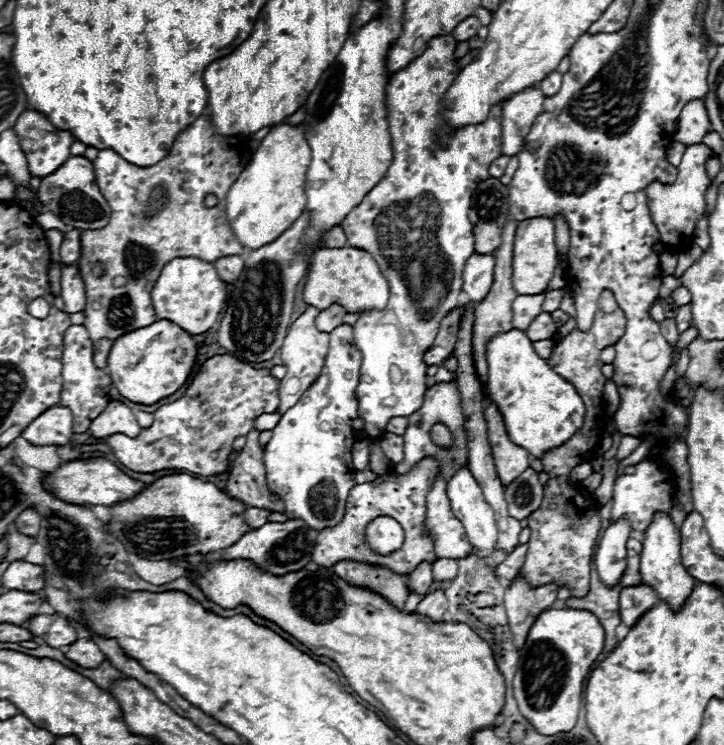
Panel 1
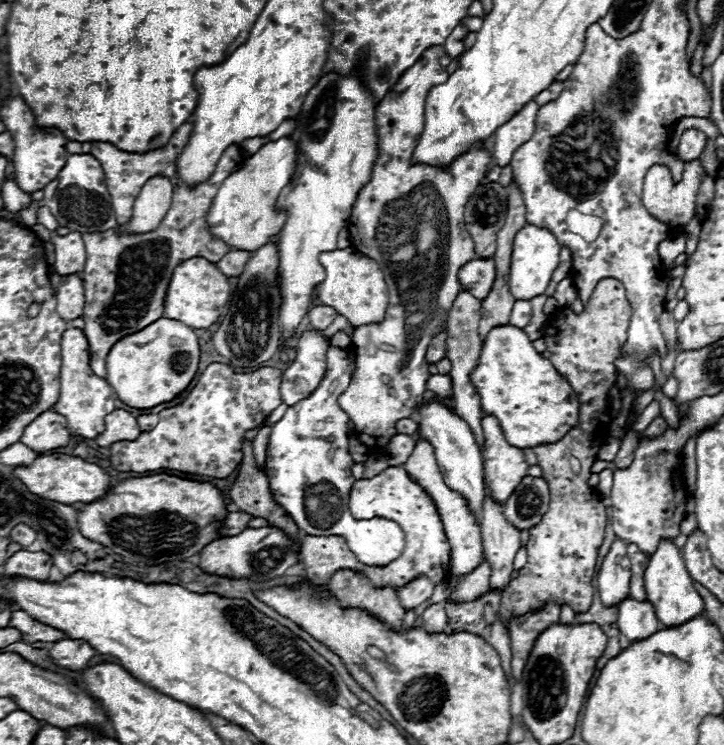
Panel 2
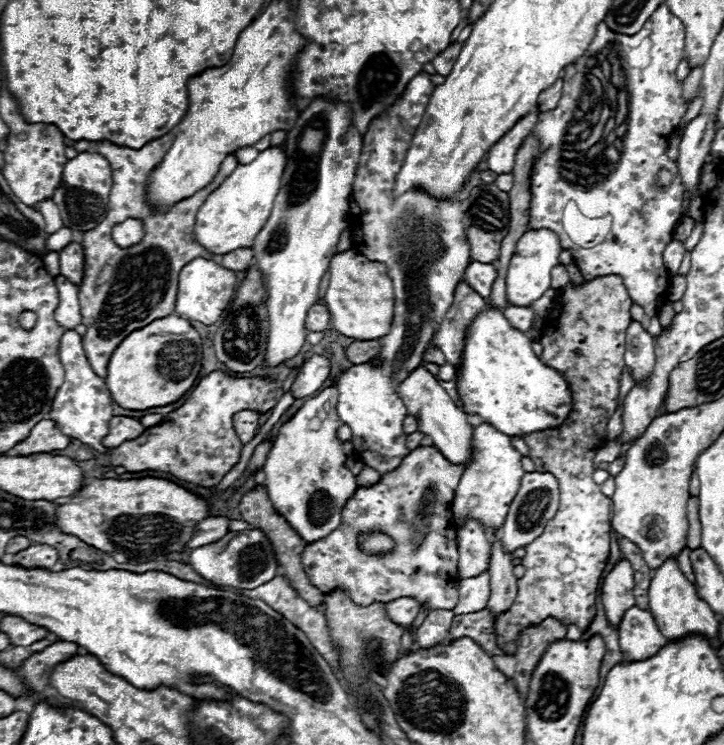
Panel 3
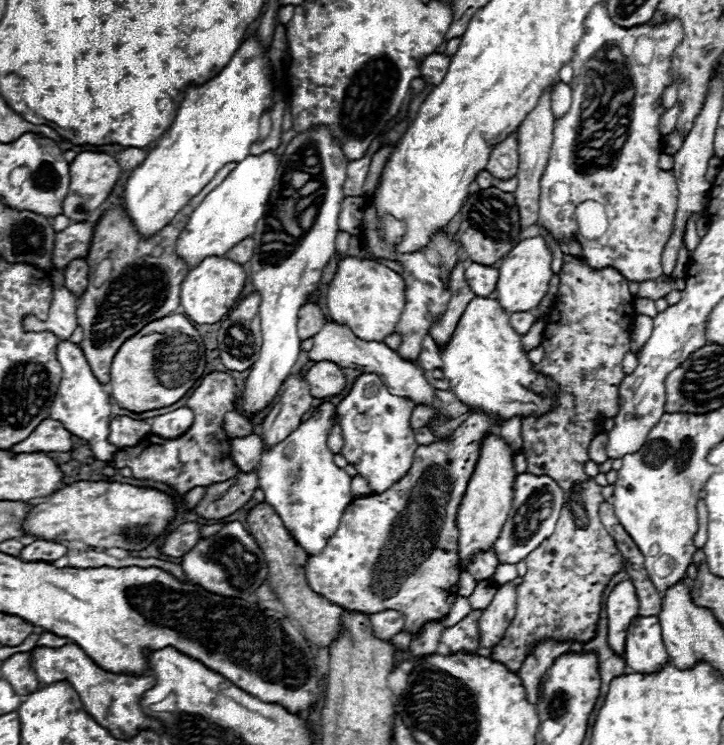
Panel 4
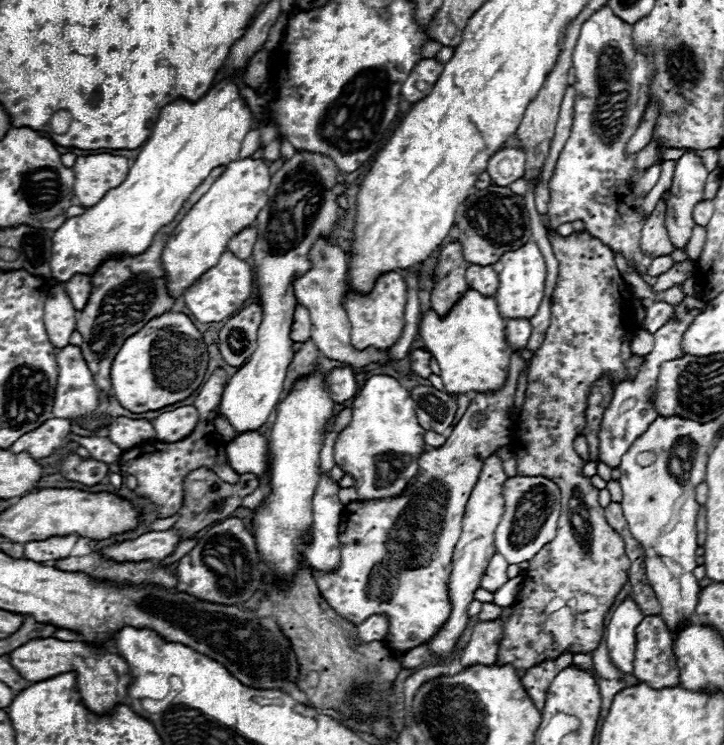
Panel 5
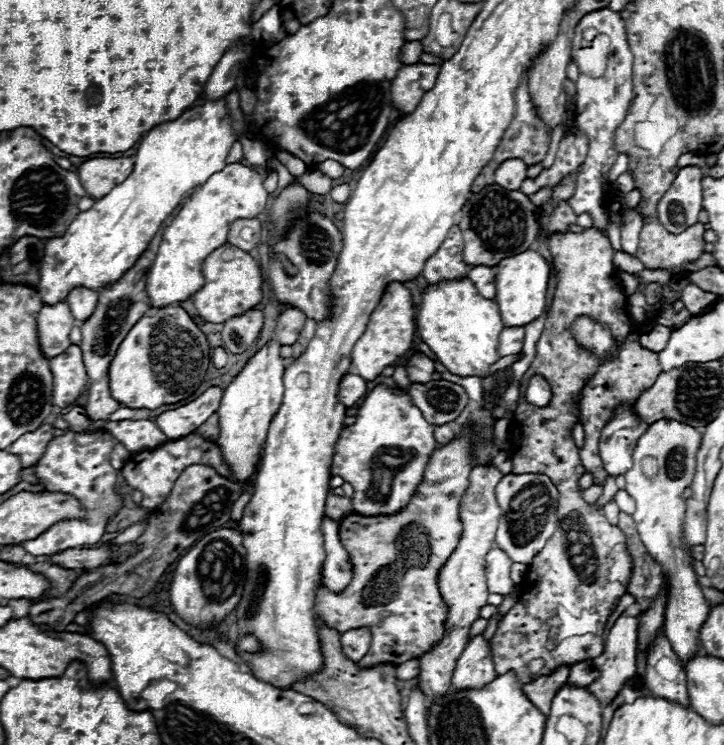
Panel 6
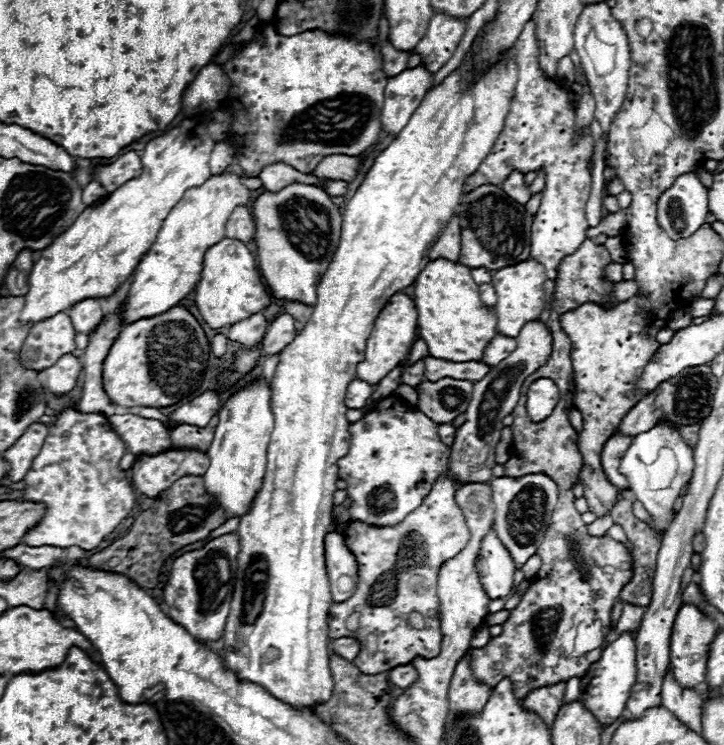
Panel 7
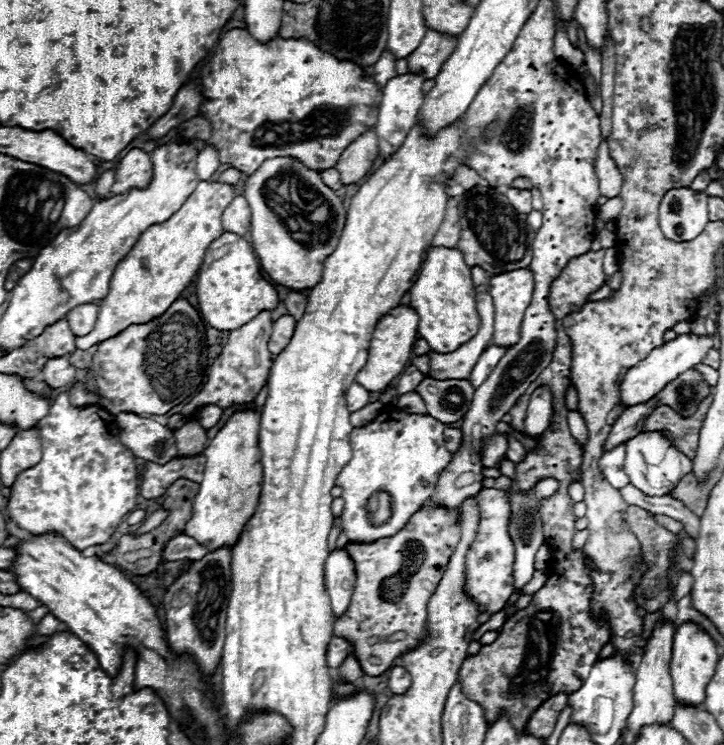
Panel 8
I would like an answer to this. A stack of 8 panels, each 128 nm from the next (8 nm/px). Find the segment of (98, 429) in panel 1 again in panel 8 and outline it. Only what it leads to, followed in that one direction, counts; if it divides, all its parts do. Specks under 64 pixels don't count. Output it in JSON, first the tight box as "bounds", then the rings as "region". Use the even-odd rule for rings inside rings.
{"bounds":[116,412,178,464],"region":[[[128,412],[118,414],[116,422],[122,444],[130,448],[136,458],[166,464],[178,456],[172,428],[162,426],[152,418]]]}

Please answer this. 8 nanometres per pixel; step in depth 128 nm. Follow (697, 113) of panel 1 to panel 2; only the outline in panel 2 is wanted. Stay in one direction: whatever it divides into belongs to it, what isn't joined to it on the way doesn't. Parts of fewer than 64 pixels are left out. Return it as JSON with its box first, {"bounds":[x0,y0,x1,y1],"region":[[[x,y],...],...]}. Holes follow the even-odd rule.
{"bounds":[678,128,706,162],"region":[[[690,128],[680,138],[678,156],[680,156],[682,162],[698,160],[698,156],[704,152],[704,148],[706,148],[706,134],[696,130],[696,128]]]}

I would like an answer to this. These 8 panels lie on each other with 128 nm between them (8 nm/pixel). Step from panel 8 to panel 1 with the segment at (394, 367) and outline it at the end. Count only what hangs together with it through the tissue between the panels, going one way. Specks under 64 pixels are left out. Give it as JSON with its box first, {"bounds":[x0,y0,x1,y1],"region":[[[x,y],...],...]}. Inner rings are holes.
{"bounds":[304,246,388,312],"region":[[[352,246],[344,248],[322,248],[314,254],[314,262],[308,272],[308,282],[304,288],[304,302],[318,310],[326,310],[332,304],[340,304],[346,312],[368,312],[368,310],[382,310],[388,302],[388,282],[382,276],[376,260]]]}

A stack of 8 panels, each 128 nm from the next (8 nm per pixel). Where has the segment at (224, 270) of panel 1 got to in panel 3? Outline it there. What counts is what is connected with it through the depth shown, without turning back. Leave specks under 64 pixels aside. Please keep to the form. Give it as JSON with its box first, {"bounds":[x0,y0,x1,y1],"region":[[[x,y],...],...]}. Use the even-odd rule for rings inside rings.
{"bounds":[220,248,252,272],"region":[[[238,248],[238,250],[232,250],[228,254],[222,256],[220,264],[228,270],[234,270],[234,272],[242,272],[242,270],[248,270],[250,264],[252,264],[252,248]]]}

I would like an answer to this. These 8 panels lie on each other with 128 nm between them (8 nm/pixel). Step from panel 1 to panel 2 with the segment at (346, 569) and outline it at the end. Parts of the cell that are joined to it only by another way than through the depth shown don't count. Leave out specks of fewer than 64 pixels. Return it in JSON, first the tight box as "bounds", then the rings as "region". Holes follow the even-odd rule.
{"bounds":[330,570,404,630],"region":[[[338,570],[330,582],[332,596],[344,608],[364,608],[386,622],[392,630],[402,628],[404,610],[394,588],[372,588],[372,584],[354,570]]]}

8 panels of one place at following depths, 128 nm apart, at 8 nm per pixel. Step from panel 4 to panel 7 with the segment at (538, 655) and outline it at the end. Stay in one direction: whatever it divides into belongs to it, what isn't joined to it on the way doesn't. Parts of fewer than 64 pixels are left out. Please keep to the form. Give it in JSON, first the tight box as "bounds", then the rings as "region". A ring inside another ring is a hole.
{"bounds":[524,682,566,728],"region":[[[566,682],[532,690],[532,692],[524,698],[524,708],[526,708],[528,712],[534,712],[536,716],[540,716],[540,718],[544,720],[544,724],[550,728],[552,722],[556,720],[556,714],[558,714],[558,710],[560,710],[560,706],[562,706],[564,688],[566,688]]]}

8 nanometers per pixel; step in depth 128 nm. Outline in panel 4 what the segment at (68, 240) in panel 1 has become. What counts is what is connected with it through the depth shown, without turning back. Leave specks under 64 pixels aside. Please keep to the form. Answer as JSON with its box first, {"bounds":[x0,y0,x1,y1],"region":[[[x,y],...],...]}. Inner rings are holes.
{"bounds":[64,260,88,296],"region":[[[86,260],[70,262],[68,268],[64,270],[64,280],[66,280],[66,288],[72,294],[82,296],[86,286],[88,286],[88,264],[86,264]]]}

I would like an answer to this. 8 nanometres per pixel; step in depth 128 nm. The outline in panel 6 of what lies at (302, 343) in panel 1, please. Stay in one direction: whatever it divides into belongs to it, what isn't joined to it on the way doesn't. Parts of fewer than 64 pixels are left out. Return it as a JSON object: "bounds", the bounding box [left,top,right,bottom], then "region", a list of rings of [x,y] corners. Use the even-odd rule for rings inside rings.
{"bounds":[338,374,368,408],"region":[[[346,374],[340,382],[340,392],[338,392],[338,398],[344,406],[352,408],[356,406],[368,392],[368,386],[366,386],[366,380],[356,376],[356,374]]]}

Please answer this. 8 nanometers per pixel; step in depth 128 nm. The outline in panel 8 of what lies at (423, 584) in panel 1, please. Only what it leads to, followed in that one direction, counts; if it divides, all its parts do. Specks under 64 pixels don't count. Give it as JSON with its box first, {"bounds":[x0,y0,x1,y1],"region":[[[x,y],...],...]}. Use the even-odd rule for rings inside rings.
{"bounds":[326,636,350,668],"region":[[[332,636],[330,644],[328,644],[328,652],[326,652],[326,662],[330,668],[338,668],[344,658],[348,656],[350,652],[350,642],[346,638],[338,638],[338,636]]]}

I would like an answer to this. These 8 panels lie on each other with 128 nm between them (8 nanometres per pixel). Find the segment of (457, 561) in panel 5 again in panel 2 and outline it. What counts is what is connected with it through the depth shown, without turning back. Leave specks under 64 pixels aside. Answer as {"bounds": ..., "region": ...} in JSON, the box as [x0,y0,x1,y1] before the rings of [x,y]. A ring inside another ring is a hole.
{"bounds":[482,416,528,506],"region":[[[494,416],[482,418],[484,432],[484,482],[492,492],[492,500],[504,506],[510,494],[526,476],[528,464],[520,448],[510,446]]]}

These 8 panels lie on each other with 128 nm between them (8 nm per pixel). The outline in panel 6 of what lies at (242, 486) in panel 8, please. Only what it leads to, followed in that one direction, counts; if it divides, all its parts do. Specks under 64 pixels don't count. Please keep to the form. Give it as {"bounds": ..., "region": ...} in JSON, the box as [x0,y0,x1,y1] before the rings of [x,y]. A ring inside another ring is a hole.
{"bounds":[216,342,286,484],"region":[[[268,342],[262,350],[258,350],[238,372],[238,376],[228,384],[216,412],[220,416],[220,436],[216,440],[216,446],[220,448],[226,466],[240,484],[248,482],[254,476],[264,450],[270,422],[282,402],[282,374],[286,362],[278,356],[278,352],[280,346],[274,342]]]}

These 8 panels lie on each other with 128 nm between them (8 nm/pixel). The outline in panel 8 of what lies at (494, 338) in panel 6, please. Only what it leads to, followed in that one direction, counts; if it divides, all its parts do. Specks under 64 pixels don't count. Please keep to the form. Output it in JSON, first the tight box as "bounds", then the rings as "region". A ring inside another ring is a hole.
{"bounds":[410,246,480,354],"region":[[[428,246],[426,258],[422,262],[418,280],[410,288],[410,308],[420,318],[418,336],[424,338],[434,352],[446,354],[454,352],[466,344],[480,328],[480,318],[476,312],[476,292],[470,278],[470,268],[458,248]]]}

